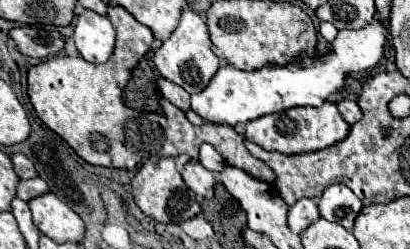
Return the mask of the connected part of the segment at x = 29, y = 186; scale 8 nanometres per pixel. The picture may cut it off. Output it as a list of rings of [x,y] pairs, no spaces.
[[[29,178],[29,180],[19,180],[19,186],[17,186],[17,198],[21,200],[29,200],[29,198],[35,198],[37,194],[43,194],[47,192],[47,182],[43,178]]]

